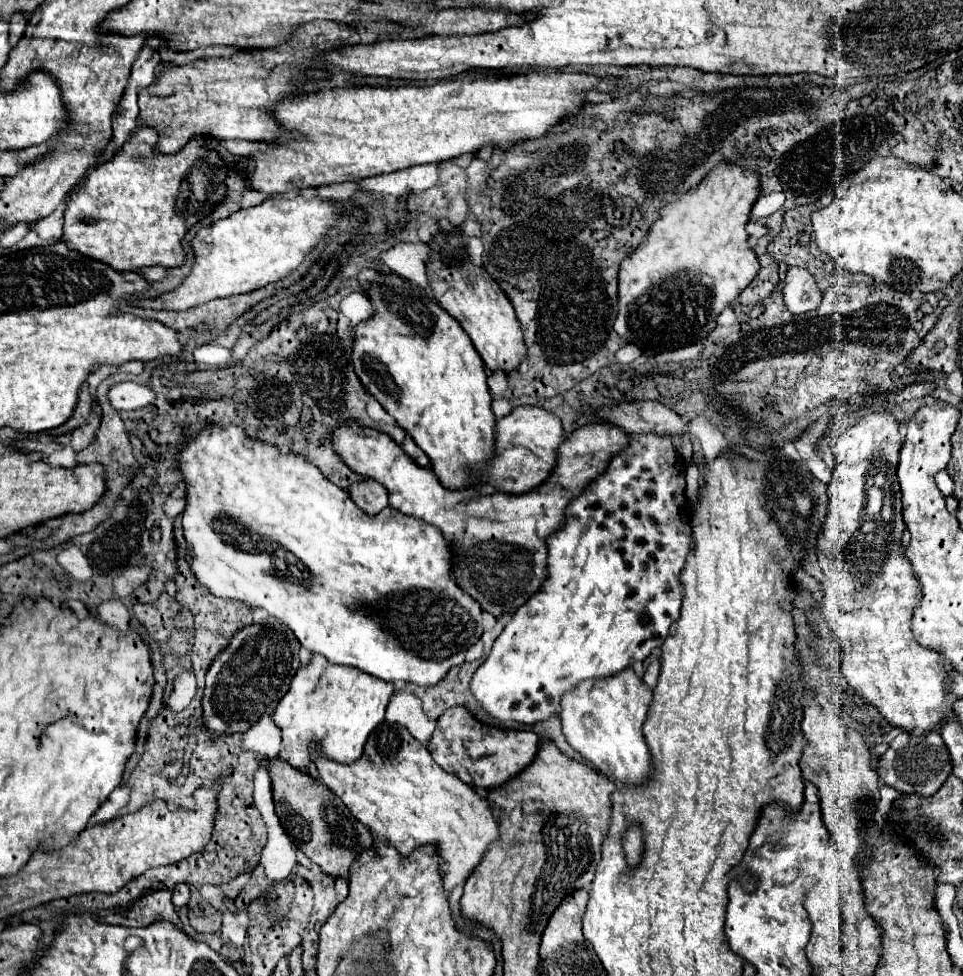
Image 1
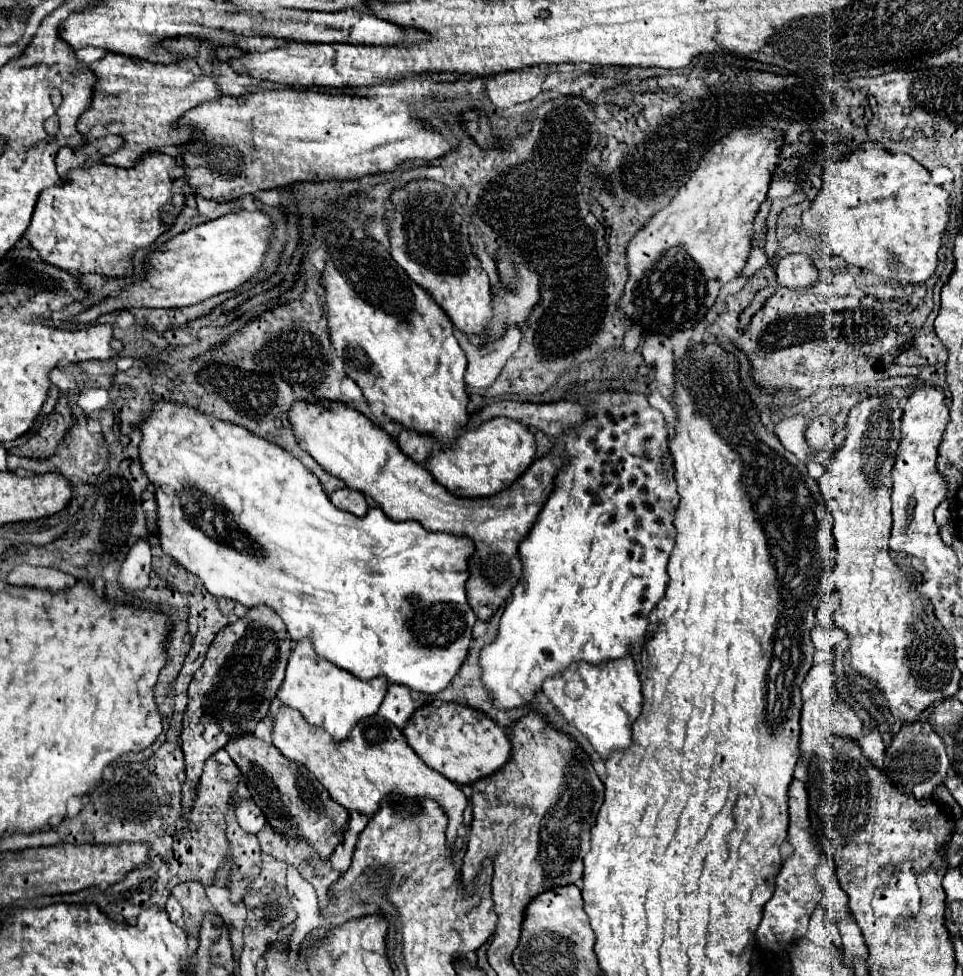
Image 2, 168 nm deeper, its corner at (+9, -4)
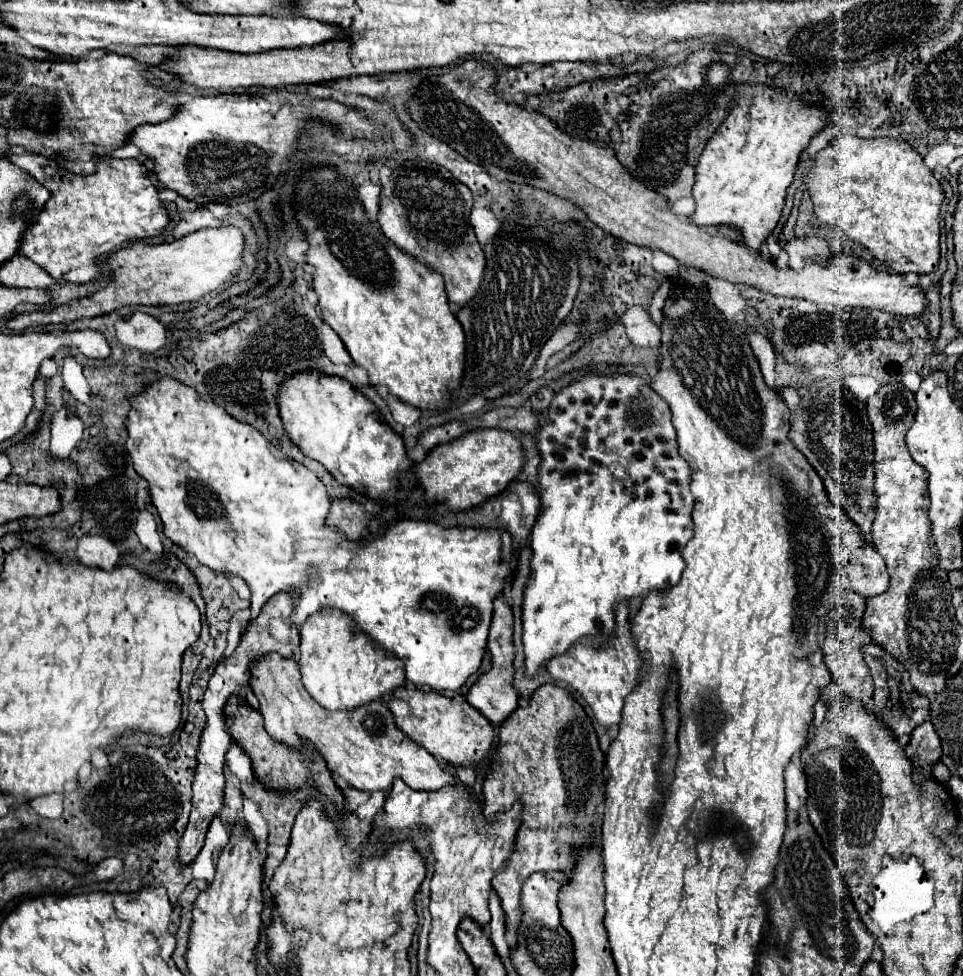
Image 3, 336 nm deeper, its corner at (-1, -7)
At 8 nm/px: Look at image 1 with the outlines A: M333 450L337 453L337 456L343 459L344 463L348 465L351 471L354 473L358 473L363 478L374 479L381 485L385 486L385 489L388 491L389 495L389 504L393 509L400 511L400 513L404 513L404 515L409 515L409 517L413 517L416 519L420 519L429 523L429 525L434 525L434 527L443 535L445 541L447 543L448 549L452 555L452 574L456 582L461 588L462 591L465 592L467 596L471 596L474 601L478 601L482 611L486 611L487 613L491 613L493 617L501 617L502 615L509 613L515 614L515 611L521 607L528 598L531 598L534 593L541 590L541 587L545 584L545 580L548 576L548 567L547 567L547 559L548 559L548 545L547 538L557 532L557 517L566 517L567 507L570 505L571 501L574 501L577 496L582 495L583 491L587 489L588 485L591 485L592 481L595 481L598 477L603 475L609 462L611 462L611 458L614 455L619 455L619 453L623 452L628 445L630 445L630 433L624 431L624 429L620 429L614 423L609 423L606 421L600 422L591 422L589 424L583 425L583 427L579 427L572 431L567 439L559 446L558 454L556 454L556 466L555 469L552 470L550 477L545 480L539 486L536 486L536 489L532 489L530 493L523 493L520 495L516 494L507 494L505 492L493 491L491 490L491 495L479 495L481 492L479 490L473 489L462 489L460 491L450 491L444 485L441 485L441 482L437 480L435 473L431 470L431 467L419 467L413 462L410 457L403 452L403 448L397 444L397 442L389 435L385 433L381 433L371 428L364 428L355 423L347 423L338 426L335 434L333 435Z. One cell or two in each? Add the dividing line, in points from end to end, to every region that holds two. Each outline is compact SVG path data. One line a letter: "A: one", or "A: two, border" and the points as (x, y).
A: one

